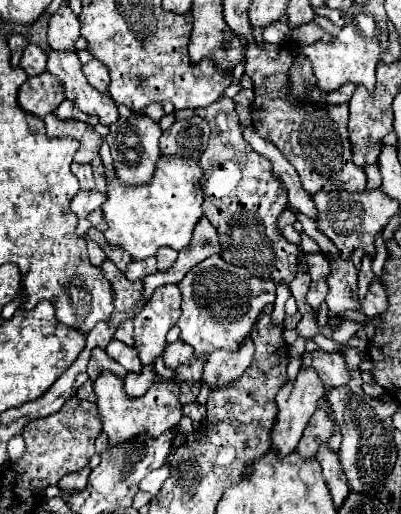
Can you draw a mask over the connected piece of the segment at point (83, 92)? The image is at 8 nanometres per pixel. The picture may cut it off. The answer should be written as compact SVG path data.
M49 50L47 58L47 72L61 80L63 94L67 100L75 102L81 112L97 116L103 126L111 126L115 124L115 120L119 120L115 100L111 100L107 92L101 94L91 88L91 84L81 72L81 62L75 52Z

